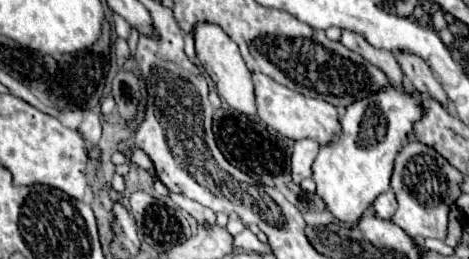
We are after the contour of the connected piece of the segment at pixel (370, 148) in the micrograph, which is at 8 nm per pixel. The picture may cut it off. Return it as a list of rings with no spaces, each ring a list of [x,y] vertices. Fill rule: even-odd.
[[[383,88],[381,92],[363,98],[355,104],[351,104],[341,118],[341,134],[337,140],[329,146],[323,146],[313,162],[313,180],[315,180],[315,192],[321,196],[325,202],[325,210],[341,224],[357,224],[365,210],[371,206],[371,202],[381,194],[389,190],[389,178],[393,172],[393,162],[401,146],[407,142],[407,134],[411,132],[413,124],[421,120],[423,108],[421,108],[421,98],[407,94],[403,88]]]

